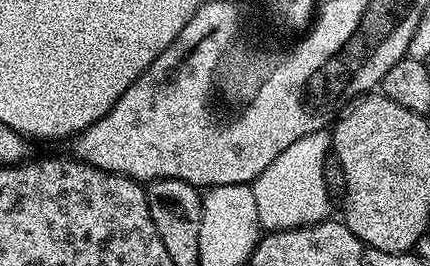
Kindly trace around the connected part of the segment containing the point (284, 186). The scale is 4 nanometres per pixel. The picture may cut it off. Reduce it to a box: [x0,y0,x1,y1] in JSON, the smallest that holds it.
[251,130,331,232]

